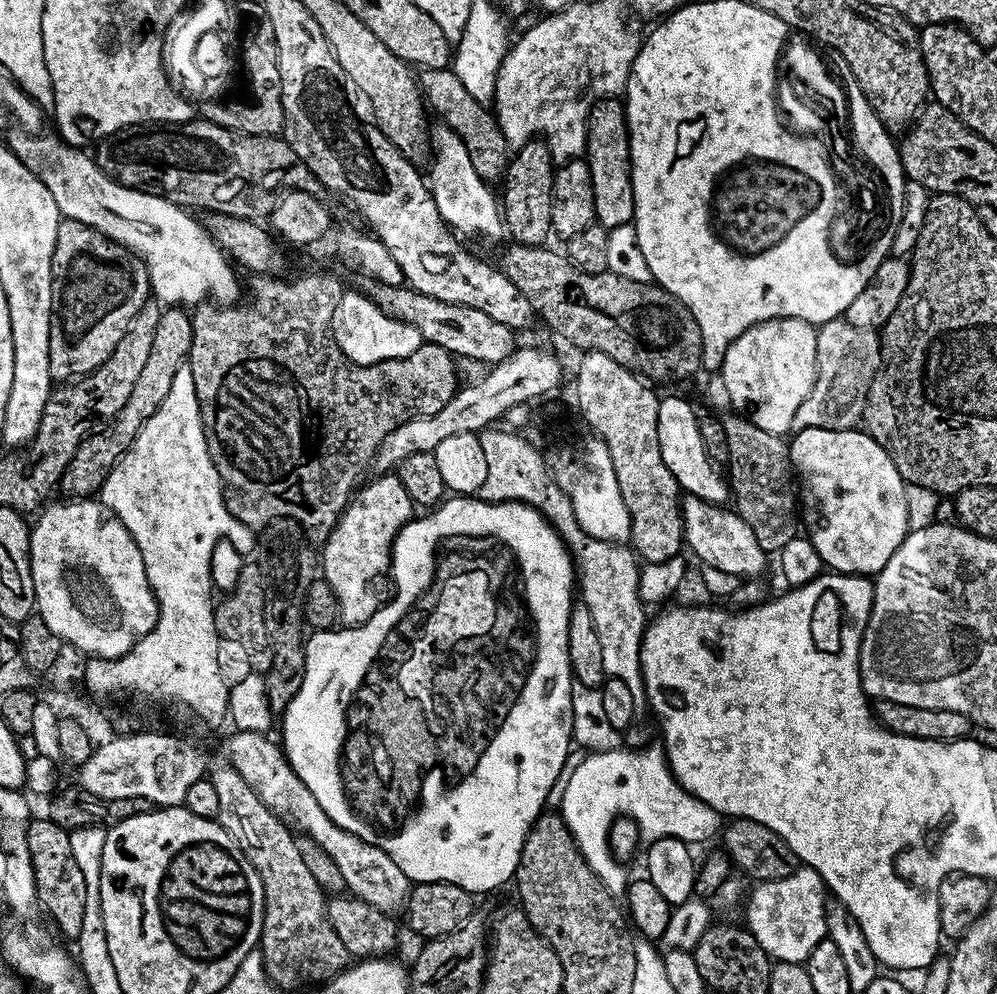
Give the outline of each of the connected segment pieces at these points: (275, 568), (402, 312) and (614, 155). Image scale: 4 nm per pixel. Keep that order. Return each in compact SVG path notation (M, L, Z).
M276 517L265 528L259 529L259 552L258 563L264 571L264 582L270 593L264 605L264 621L268 647L272 650L272 665L264 676L265 694L272 712L280 714L298 692L304 677L304 595L318 576L318 552L309 543L303 526L288 517Z
M373 283L371 287L372 300L386 315L413 324L420 334L421 341L442 346L451 352L453 357L465 356L468 360L481 360L484 366L491 366L502 363L514 351L513 329L507 328L502 322L494 322L490 314L482 314L482 310L474 310L474 306L442 302L438 298L415 292L407 286Z
M604 96L597 100L588 115L588 141L584 151L590 166L590 182L594 186L595 223L607 229L633 223L632 159L628 137L628 115L624 106L623 99Z

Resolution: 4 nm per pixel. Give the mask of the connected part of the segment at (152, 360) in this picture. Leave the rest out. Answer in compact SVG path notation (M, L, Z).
M180 306L165 307L160 313L158 326L154 330L154 343L150 346L150 355L146 357L138 382L134 382L134 390L130 390L130 398L126 398L126 406L122 406L122 410L118 410L116 417L107 421L102 430L93 432L91 436L85 436L74 458L68 463L64 477L60 479L58 485L59 491L64 491L65 497L88 498L99 493L116 461L132 445L144 423L154 418L158 406L166 402L166 394L170 394L174 386L178 366L186 363L191 345L191 315Z

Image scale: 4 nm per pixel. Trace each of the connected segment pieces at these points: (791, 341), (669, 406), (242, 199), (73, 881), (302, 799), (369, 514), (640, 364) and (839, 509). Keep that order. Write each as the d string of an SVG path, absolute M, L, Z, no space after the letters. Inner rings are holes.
M789 316L750 326L728 345L722 373L733 409L762 430L783 437L816 381L816 328Z
M665 395L658 406L658 450L662 450L662 462L670 466L670 474L674 474L674 478L687 495L719 505L729 499L729 481L724 478L720 480L719 474L712 469L715 468L714 461L709 458L702 442L698 412L680 396Z
M199 118L186 124L131 124L99 141L94 159L104 173L127 188L153 191L185 210L208 208L243 220L267 217L274 203L272 191L279 184L284 190L323 193L321 181L294 154L287 140L248 136L220 124Z
M50 818L43 819L30 819L26 834L26 845L29 847L30 858L33 860L39 907L46 913L48 920L50 918L56 923L57 933L60 931L62 935L69 936L72 942L76 942L82 934L86 886L82 882L78 862L74 862L74 854L70 854L69 829L63 824L54 823Z
M233 731L233 736L228 740L227 763L231 764L242 778L262 798L264 805L287 822L293 829L304 831L303 835L313 840L326 854L332 856L334 866L344 879L344 888L362 902L374 906L378 910L389 914L403 909L408 902L410 881L408 876L400 869L398 862L386 854L378 846L342 830L325 814L322 806L314 794L310 794L306 784L298 778L298 774L288 764L283 747L271 740L271 735L263 732Z
M380 474L375 478L377 480L370 481L364 489L361 487L349 499L348 505L340 513L340 519L336 521L328 539L322 545L322 579L334 590L340 607L340 620L348 626L367 622L369 613L363 612L363 608L368 604L368 583L378 579L383 572L385 575L391 569L392 543L414 516L414 505L410 494L406 494L402 482L395 474Z
M515 242L509 245L498 259L500 271L506 274L506 278L510 278L510 282L514 282L514 286L518 286L518 290L522 290L533 313L537 317L540 315L562 339L569 340L574 347L606 354L614 358L614 362L626 366L649 381L668 380L671 376L680 380L683 376L692 376L696 371L701 371L700 353L704 347L704 339L698 322L694 322L694 314L690 314L681 300L674 298L659 284L630 282L630 278L622 278L609 271L602 274L580 272L568 260L567 255L560 253L559 256L558 253L551 252L548 246L529 246Z
M807 428L795 433L790 445L793 469L798 473L798 478L800 474L798 492L802 497L802 524L804 528L808 527L807 538L814 550L818 550L824 565L833 573L854 576L871 577L882 571L910 531L904 497L906 485L892 455L864 430L835 432Z

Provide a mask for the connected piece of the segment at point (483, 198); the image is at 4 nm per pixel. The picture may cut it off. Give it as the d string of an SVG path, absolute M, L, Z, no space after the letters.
M443 126L433 127L430 132L430 148L434 155L431 157L432 164L432 180L430 176L430 187L432 189L432 197L438 206L438 214L442 214L445 224L449 228L460 232L481 232L484 236L504 236L506 229L502 219L502 208L498 203L498 196L491 192L489 181L482 179L478 174L478 170L474 170L474 166L470 162L470 154L466 150L466 146L458 138L458 134L454 134L454 130Z

